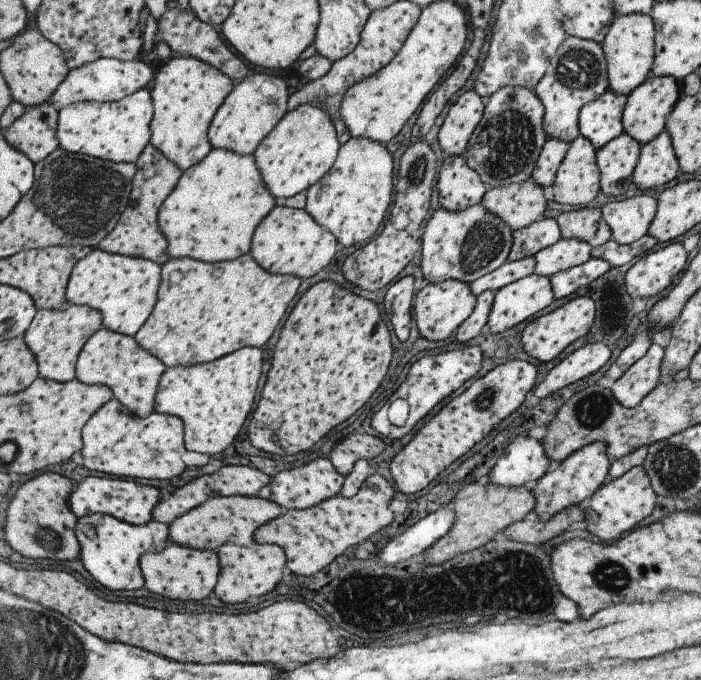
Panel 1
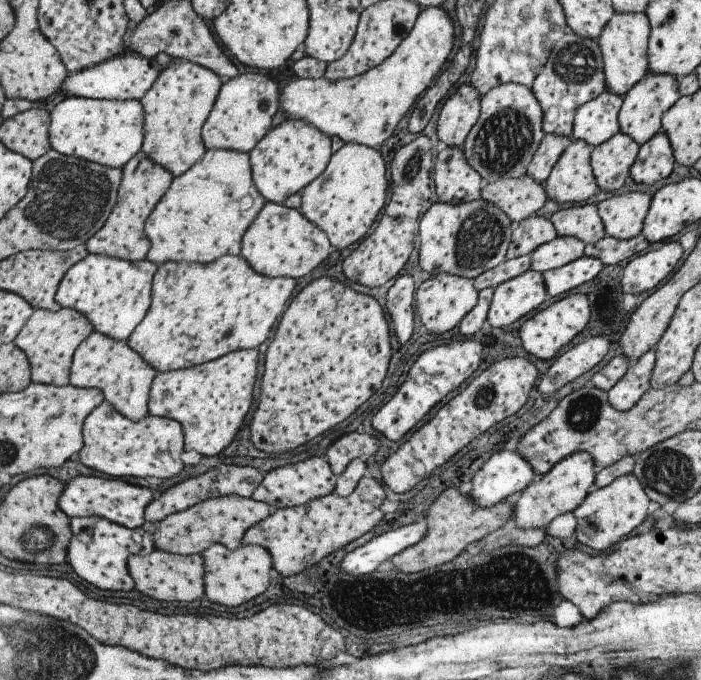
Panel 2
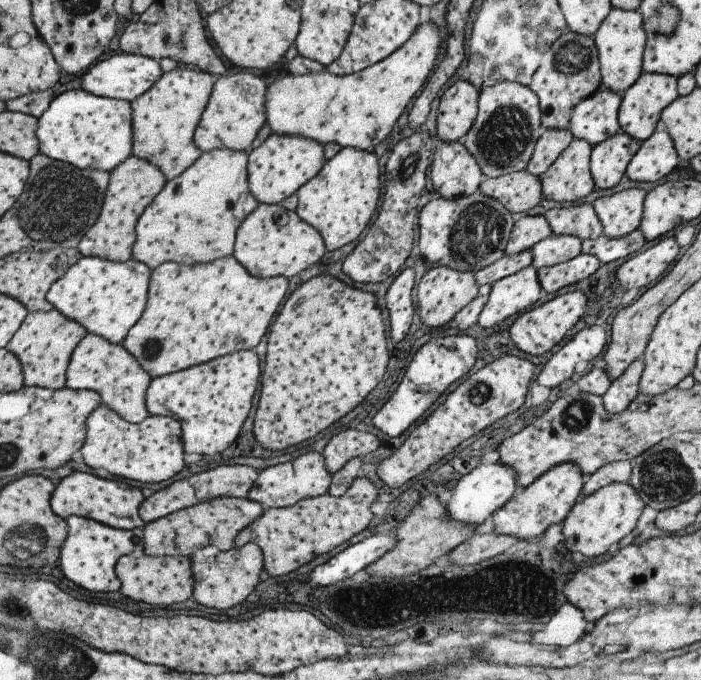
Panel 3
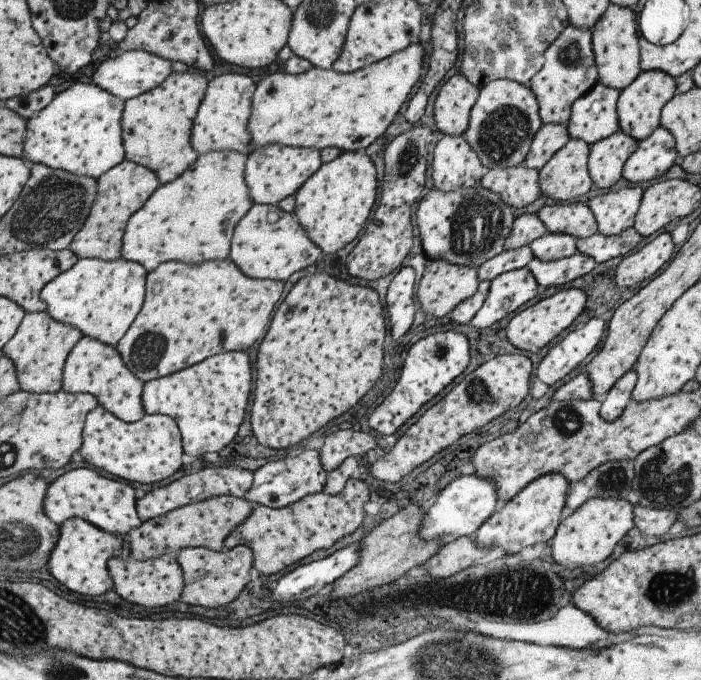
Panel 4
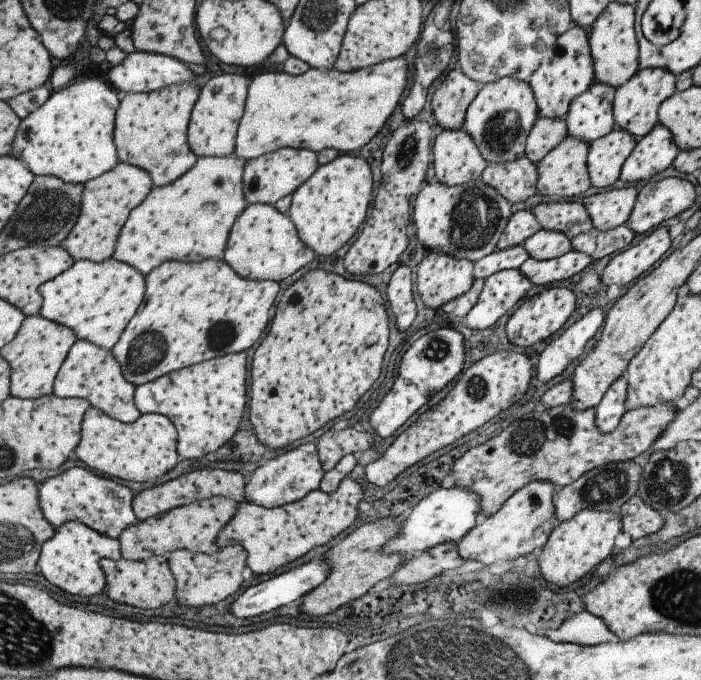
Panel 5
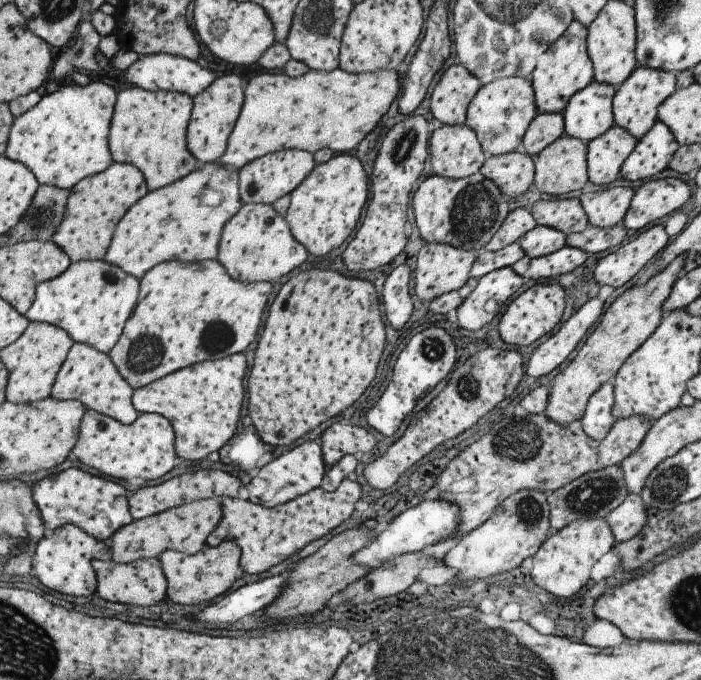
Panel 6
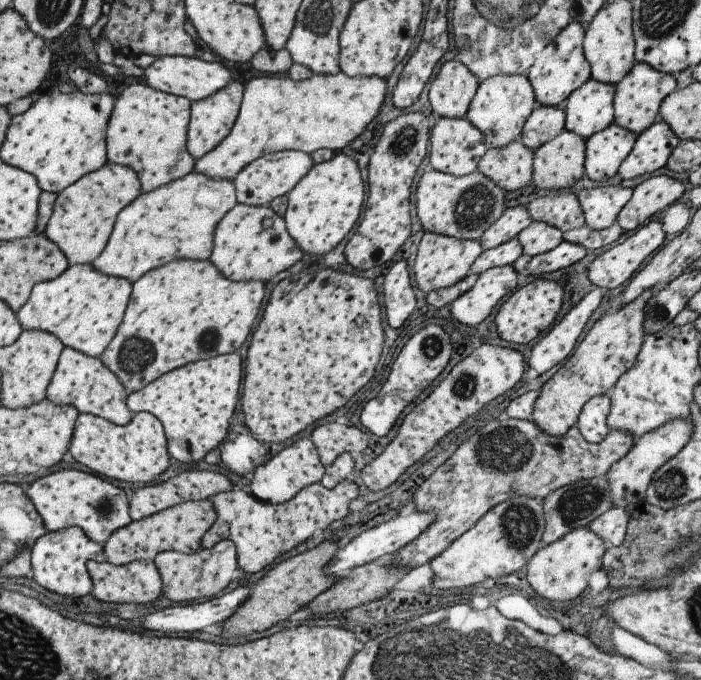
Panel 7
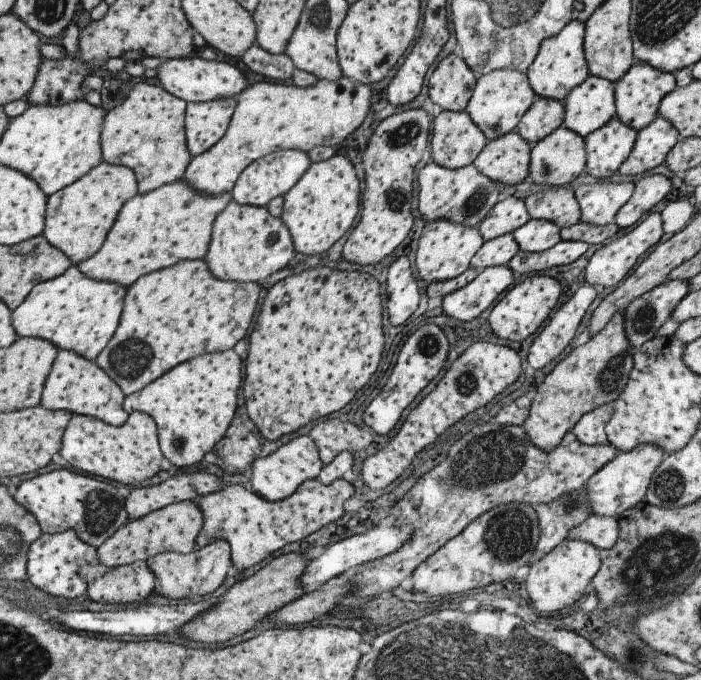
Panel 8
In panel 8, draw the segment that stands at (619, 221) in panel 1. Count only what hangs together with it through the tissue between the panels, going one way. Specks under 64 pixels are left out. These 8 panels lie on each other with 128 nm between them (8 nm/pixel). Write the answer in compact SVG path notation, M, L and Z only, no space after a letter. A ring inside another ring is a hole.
M600 182L577 186L574 198L580 211L580 222L604 226L614 221L617 210L629 200L634 184Z

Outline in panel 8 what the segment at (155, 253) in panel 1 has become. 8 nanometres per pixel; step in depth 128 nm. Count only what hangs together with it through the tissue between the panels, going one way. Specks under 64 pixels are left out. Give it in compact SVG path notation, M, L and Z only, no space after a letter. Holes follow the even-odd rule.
M102 161L76 182L47 197L42 236L65 254L72 265L93 256L103 244L121 206L137 193L134 173L125 166Z

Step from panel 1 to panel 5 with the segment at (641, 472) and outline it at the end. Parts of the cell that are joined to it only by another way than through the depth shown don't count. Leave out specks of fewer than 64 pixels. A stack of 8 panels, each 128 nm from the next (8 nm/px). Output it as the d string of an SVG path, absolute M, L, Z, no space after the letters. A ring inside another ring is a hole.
M591 508L578 510L571 518L554 526L545 544L536 552L541 576L557 586L567 586L587 572L593 572L604 558L614 553L613 540L621 530L618 512Z

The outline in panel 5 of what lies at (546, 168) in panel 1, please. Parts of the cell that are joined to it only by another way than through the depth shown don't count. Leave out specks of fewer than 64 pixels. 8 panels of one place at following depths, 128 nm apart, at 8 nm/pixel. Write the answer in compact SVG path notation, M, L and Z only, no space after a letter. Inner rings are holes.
M537 117L526 136L524 156L537 164L550 150L553 150L567 136L563 118Z

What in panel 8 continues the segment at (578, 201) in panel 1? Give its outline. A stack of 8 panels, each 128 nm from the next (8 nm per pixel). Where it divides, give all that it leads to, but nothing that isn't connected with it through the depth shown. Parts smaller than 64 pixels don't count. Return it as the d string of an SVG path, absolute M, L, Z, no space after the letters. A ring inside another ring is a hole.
M559 126L545 138L541 138L530 148L528 175L535 184L562 187L575 180L585 169L586 155L584 138L571 130Z

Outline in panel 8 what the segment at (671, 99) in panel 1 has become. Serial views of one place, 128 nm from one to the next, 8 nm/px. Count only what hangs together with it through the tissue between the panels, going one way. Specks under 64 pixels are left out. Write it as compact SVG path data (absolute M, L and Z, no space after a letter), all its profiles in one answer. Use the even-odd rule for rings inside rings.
M635 61L619 80L614 83L614 116L629 126L632 130L639 131L658 115L658 105L671 90L676 88L673 73L665 73L649 66L649 64Z

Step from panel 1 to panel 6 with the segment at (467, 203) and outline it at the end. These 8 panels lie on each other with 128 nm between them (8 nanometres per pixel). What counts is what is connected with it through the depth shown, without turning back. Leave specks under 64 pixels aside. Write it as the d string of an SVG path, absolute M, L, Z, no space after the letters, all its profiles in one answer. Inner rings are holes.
M441 125L435 129L429 141L429 164L438 177L462 179L478 172L487 155L481 150L479 141L473 130L463 125Z

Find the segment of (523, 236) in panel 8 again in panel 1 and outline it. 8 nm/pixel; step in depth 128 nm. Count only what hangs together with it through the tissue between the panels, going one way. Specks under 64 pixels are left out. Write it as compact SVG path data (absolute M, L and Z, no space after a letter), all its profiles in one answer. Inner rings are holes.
M561 238L532 256L535 259L534 273L542 277L550 277L556 272L583 264L591 258L591 249L586 242Z

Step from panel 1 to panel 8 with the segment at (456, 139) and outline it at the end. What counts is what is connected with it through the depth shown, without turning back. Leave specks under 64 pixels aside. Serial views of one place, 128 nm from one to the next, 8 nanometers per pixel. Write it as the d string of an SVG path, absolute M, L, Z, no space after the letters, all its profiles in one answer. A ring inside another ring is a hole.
M450 52L429 76L429 100L441 111L462 112L471 98L476 77L467 64Z

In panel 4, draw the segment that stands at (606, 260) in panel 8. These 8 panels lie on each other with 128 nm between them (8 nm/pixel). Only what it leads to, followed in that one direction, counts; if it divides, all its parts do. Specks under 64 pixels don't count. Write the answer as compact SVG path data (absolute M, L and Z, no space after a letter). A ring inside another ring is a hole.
M669 231L661 232L637 252L625 256L615 267L614 281L618 288L631 288L651 278L673 254L675 245Z

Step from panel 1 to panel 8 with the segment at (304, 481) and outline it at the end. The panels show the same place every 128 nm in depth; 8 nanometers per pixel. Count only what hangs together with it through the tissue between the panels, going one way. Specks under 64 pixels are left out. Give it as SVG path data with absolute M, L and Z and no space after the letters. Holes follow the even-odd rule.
M306 435L293 438L268 456L253 460L247 475L252 492L265 501L274 502L293 494L301 482L317 479L322 466L313 440Z

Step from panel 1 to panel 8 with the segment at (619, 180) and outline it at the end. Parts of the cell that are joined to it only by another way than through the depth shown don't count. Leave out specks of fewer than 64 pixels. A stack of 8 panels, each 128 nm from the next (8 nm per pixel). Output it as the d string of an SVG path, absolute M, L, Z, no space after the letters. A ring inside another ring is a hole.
M614 116L604 126L593 130L584 137L584 150L586 155L585 170L594 180L600 181L601 178L610 177L619 169L621 162L629 156L637 131L625 126L623 122Z

